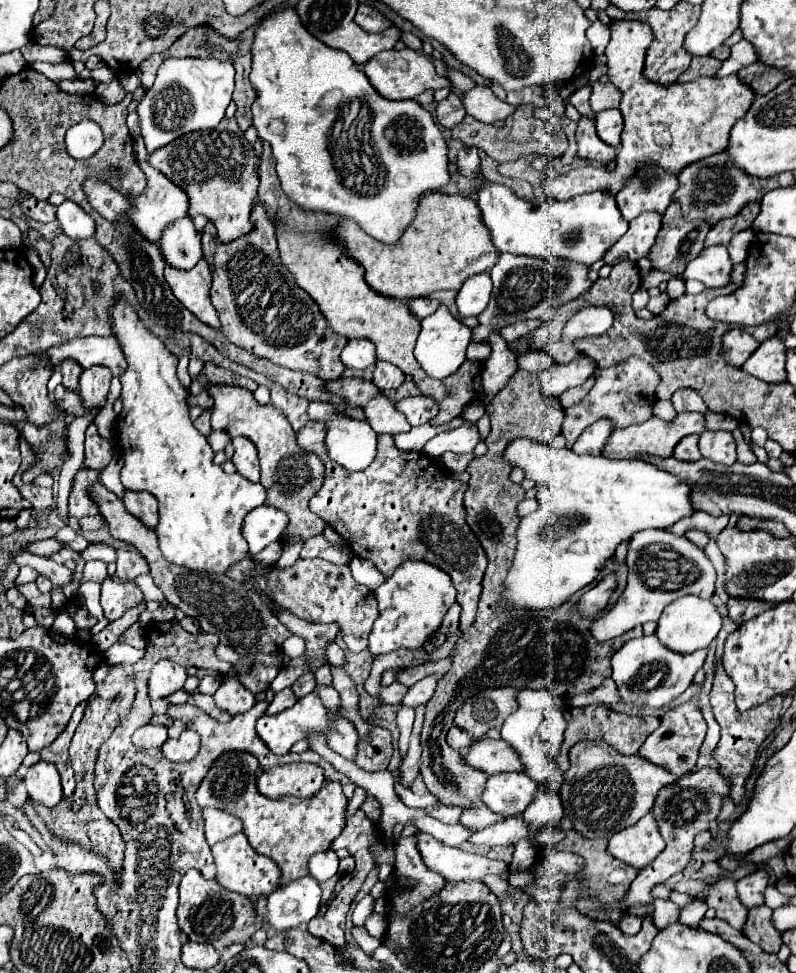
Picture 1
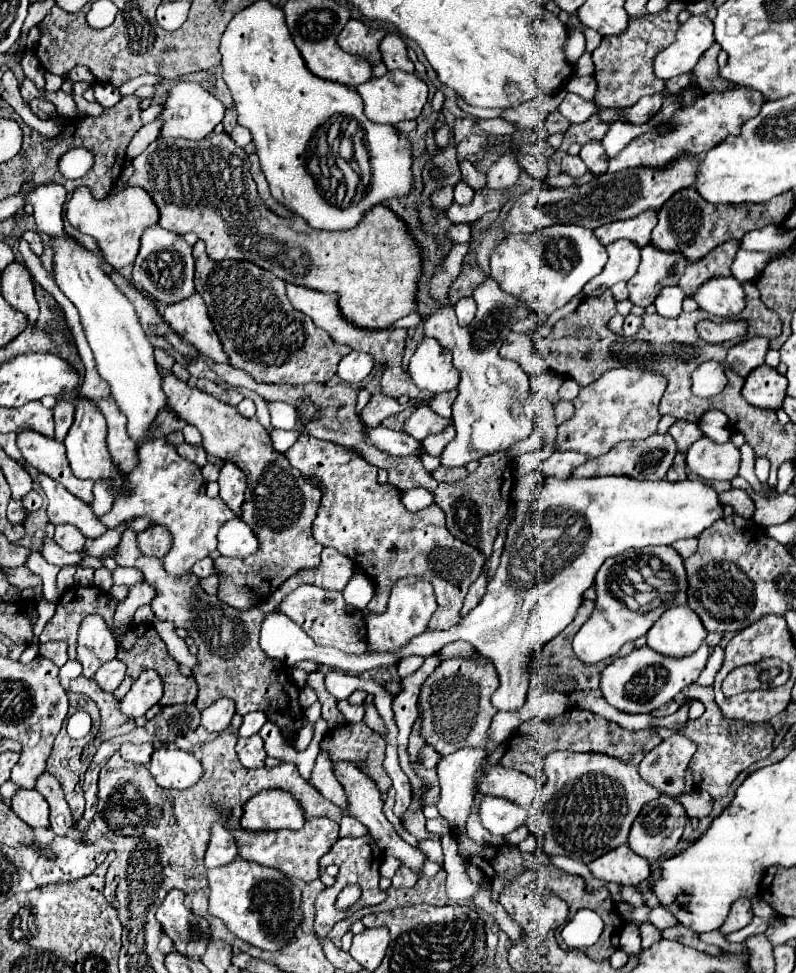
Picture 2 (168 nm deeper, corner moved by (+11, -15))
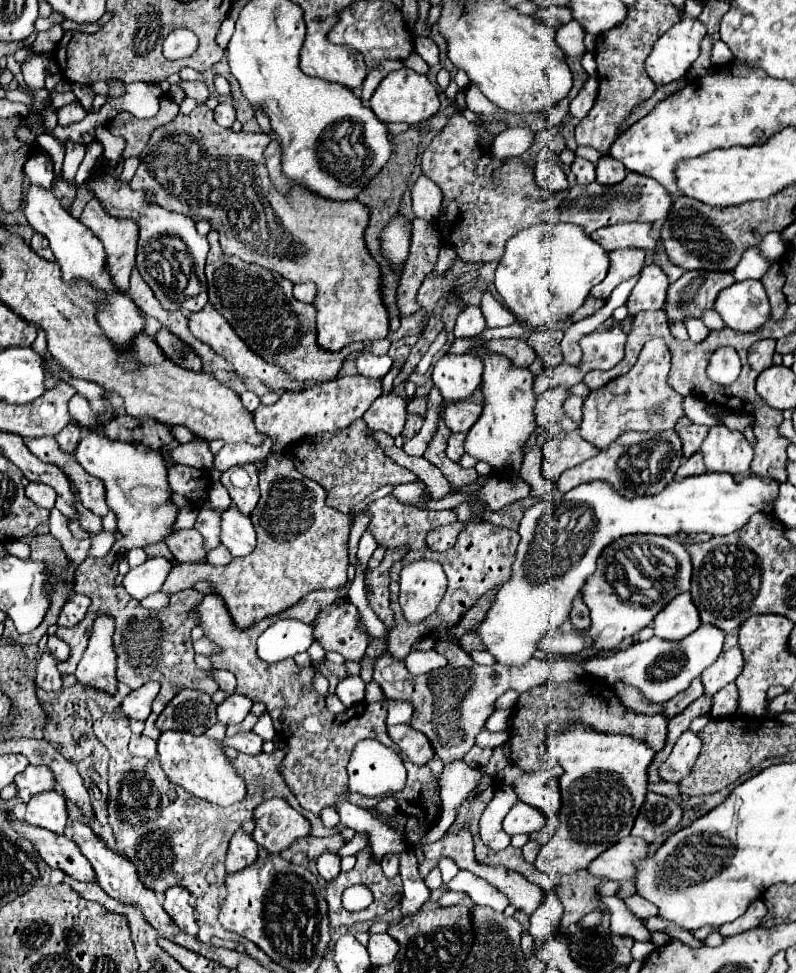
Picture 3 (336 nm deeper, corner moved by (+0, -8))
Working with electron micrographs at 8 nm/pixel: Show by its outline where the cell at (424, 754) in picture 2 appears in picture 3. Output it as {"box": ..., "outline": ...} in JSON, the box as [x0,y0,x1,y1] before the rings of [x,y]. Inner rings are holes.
{"box":[388,723,434,765],"outline":[[[408,723],[390,725],[388,735],[392,737],[392,741],[396,745],[400,745],[400,749],[404,751],[408,761],[412,761],[416,765],[426,765],[434,757],[428,737],[424,737],[420,731],[412,729]]]}

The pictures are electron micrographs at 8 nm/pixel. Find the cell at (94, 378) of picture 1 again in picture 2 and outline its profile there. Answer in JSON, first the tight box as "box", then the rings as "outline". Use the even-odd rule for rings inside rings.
{"box":[65,400,127,498],"outline":[[[77,400],[77,406],[75,406],[75,422],[65,438],[65,450],[67,450],[67,460],[69,460],[69,466],[71,466],[71,472],[77,476],[77,478],[83,478],[83,480],[105,480],[109,482],[111,486],[111,492],[113,492],[113,498],[121,496],[125,490],[127,490],[127,474],[123,474],[111,460],[111,454],[107,450],[107,424],[105,424],[105,418],[103,414],[89,402],[89,400]]]}

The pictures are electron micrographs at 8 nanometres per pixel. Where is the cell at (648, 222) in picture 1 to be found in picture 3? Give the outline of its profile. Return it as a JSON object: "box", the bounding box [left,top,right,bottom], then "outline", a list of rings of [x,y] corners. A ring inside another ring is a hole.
{"box":[590,249,646,299],"outline":[[[616,249],[610,253],[610,271],[602,283],[592,287],[590,295],[598,299],[608,299],[616,285],[622,281],[636,277],[644,267],[646,253],[644,249]]]}

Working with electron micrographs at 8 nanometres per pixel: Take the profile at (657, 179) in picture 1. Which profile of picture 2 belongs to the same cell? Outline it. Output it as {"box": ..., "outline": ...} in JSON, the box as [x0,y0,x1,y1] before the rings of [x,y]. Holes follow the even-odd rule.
{"box":[593,212,657,248],"outline":[[[641,212],[639,216],[629,218],[629,220],[605,224],[605,226],[597,228],[593,234],[605,246],[615,240],[625,238],[625,240],[631,240],[633,244],[637,244],[639,248],[643,248],[645,244],[649,244],[651,230],[655,228],[655,224],[657,224],[657,212]]]}

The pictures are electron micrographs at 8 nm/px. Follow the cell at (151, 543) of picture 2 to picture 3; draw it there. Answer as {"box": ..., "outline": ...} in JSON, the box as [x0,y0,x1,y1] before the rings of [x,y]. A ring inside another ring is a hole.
{"box":[164,529,206,563],"outline":[[[176,529],[164,539],[164,543],[172,551],[172,555],[182,563],[194,563],[206,559],[206,551],[202,547],[202,535],[196,529]]]}

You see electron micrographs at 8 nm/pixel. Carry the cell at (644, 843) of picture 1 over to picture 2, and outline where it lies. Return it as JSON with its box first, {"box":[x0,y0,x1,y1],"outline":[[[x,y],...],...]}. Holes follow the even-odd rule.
{"box":[587,844,649,886],"outline":[[[627,844],[613,848],[587,866],[595,878],[603,882],[615,882],[619,886],[637,886],[649,876],[649,862],[629,850]]]}

